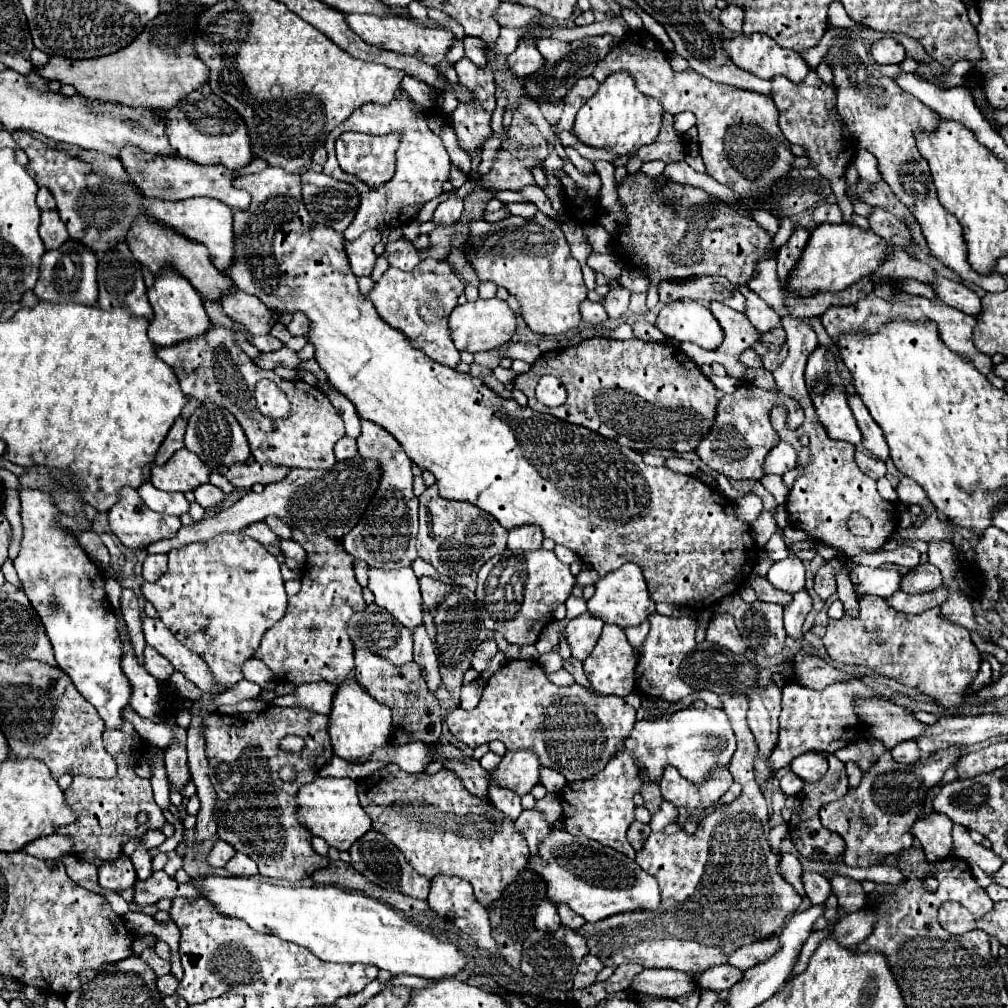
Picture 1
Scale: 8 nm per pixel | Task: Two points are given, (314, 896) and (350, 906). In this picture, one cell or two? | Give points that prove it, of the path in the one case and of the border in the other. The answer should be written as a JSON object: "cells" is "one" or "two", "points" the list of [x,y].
{"cells":"one","points":[[332,901]]}

